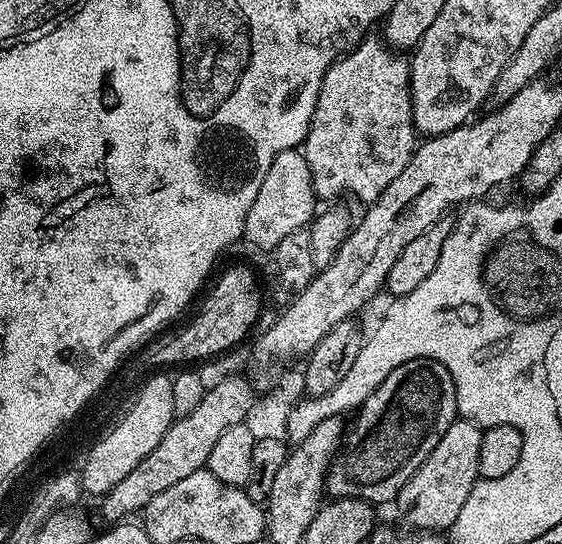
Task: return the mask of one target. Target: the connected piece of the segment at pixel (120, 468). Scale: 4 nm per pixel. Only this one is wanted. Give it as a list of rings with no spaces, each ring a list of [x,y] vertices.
[[[159,374],[149,387],[145,388],[144,396],[140,396],[138,403],[130,410],[125,423],[89,456],[89,465],[85,467],[82,482],[83,491],[90,493],[94,498],[105,496],[115,490],[115,486],[119,486],[119,482],[123,482],[123,478],[127,478],[127,474],[131,474],[131,470],[135,470],[135,466],[139,466],[139,462],[143,462],[143,458],[147,458],[147,454],[155,450],[155,446],[159,446],[163,434],[167,434],[175,419],[172,385],[172,375]]]

